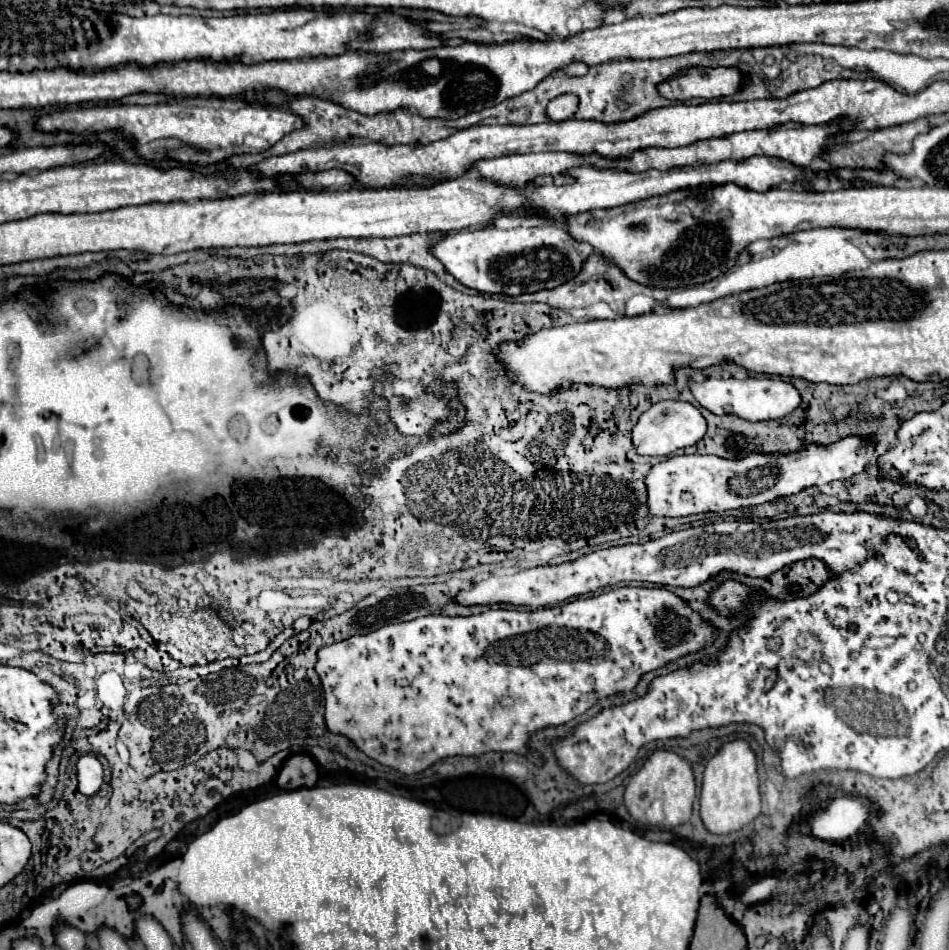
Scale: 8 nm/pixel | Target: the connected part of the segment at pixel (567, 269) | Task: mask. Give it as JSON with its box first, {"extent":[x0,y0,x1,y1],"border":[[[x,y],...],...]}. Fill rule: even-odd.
{"extent":[431,225,595,297],"border":[[[545,225],[545,227],[515,227],[515,229],[497,229],[497,227],[487,227],[487,229],[463,229],[463,231],[451,231],[447,233],[441,241],[437,241],[431,247],[431,253],[443,263],[445,271],[453,275],[459,283],[463,283],[469,289],[475,289],[479,293],[487,295],[509,295],[517,297],[523,293],[535,293],[541,289],[555,289],[579,275],[583,269],[583,263],[595,253],[595,249],[589,243],[581,243],[573,239],[567,229],[555,227],[555,225]]]}

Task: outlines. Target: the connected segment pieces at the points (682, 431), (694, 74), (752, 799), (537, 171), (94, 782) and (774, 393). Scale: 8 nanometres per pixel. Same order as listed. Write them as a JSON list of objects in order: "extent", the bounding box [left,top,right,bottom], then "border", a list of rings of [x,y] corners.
[{"extent":[633,401,707,457],"border":[[[659,401],[651,405],[641,415],[639,423],[633,427],[633,447],[639,455],[645,455],[645,457],[665,457],[677,449],[695,445],[697,441],[703,439],[705,431],[707,431],[707,423],[699,413],[699,409],[695,409],[691,403]]]},{"extent":[659,67,743,101],"border":[[[693,67],[679,73],[675,79],[659,85],[661,95],[673,101],[683,101],[691,97],[715,99],[733,95],[743,83],[743,73],[735,67]]]},{"extent":[699,741,761,835],"border":[[[745,741],[725,743],[721,751],[707,763],[699,803],[701,803],[699,809],[701,821],[705,829],[713,835],[729,835],[733,831],[739,831],[761,813],[757,761],[755,753]]]},{"extent":[473,153,583,187],"border":[[[527,153],[527,157],[499,157],[499,161],[483,161],[483,165],[479,165],[479,169],[475,169],[473,175],[491,177],[491,181],[503,181],[503,185],[519,187],[523,187],[537,175],[551,175],[555,177],[555,185],[565,185],[567,181],[571,181],[571,177],[567,177],[565,171],[579,165],[583,165],[583,161],[575,161],[571,153]]]},{"extent":[77,755,103,795],"border":[[[83,755],[77,761],[77,779],[79,779],[79,791],[83,795],[93,795],[99,791],[103,783],[103,765],[93,755]]]},{"extent":[691,377,801,421],"border":[[[709,377],[703,383],[691,383],[691,393],[707,411],[715,415],[737,415],[745,421],[769,421],[783,419],[791,411],[795,411],[801,403],[799,391],[781,379],[755,379],[749,377],[745,381],[737,379],[717,379]]]}]

